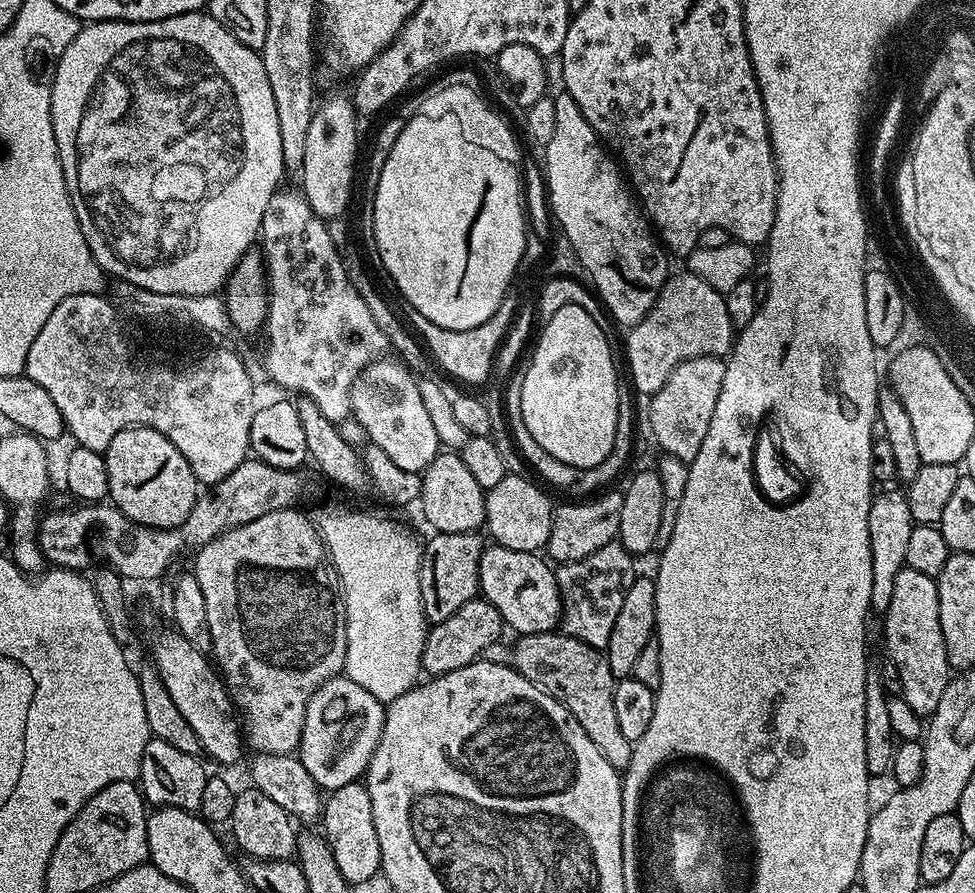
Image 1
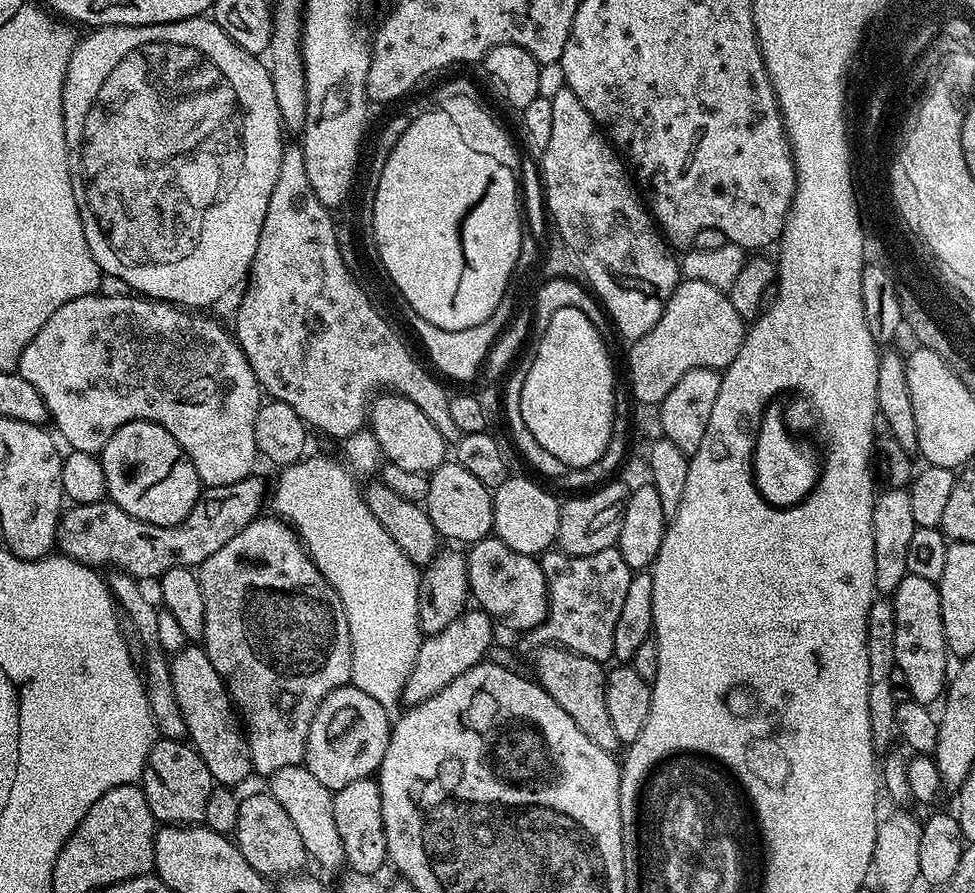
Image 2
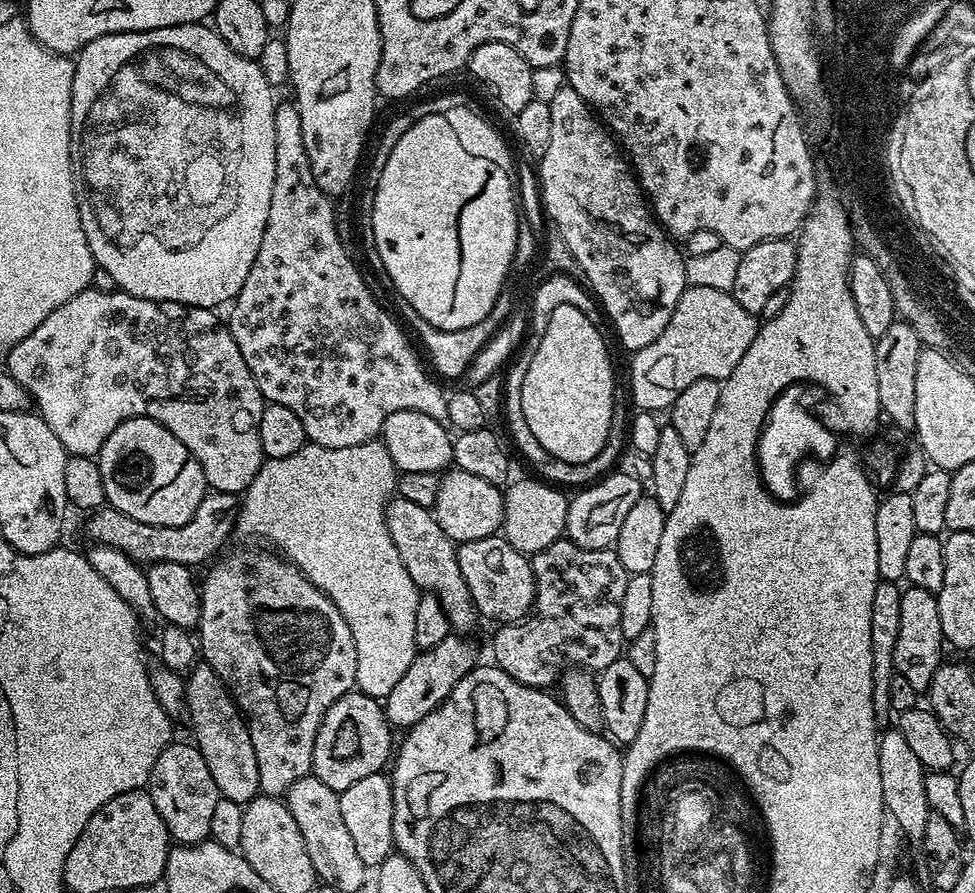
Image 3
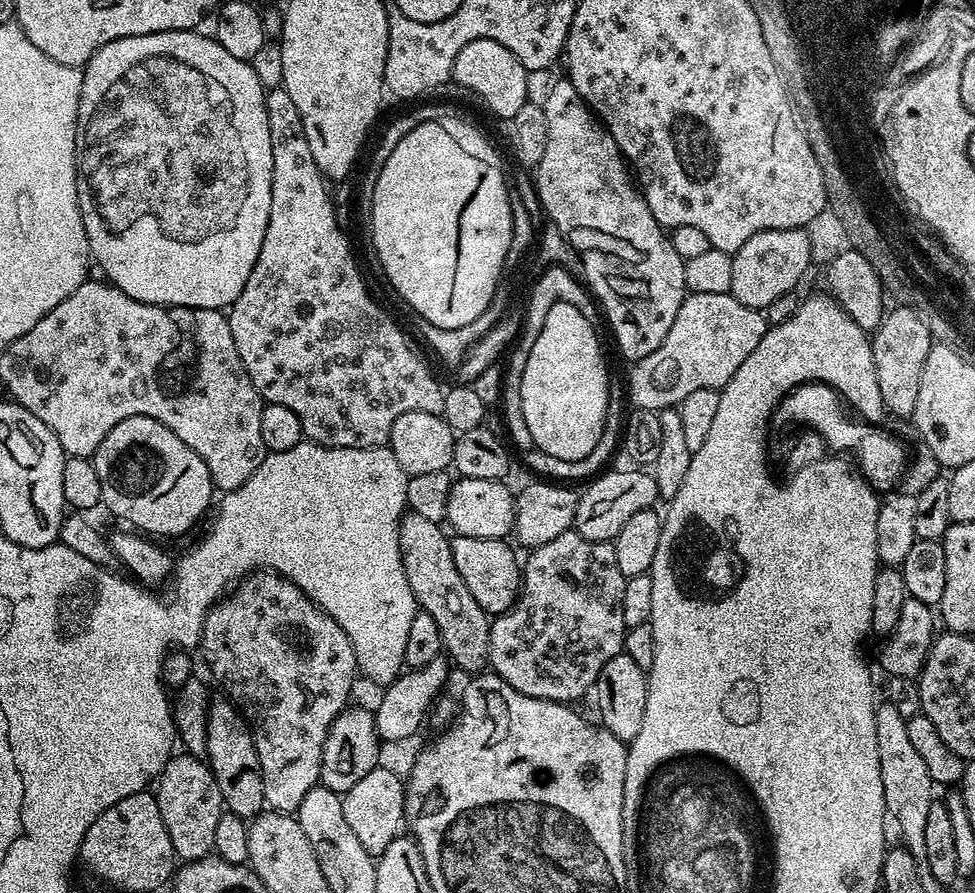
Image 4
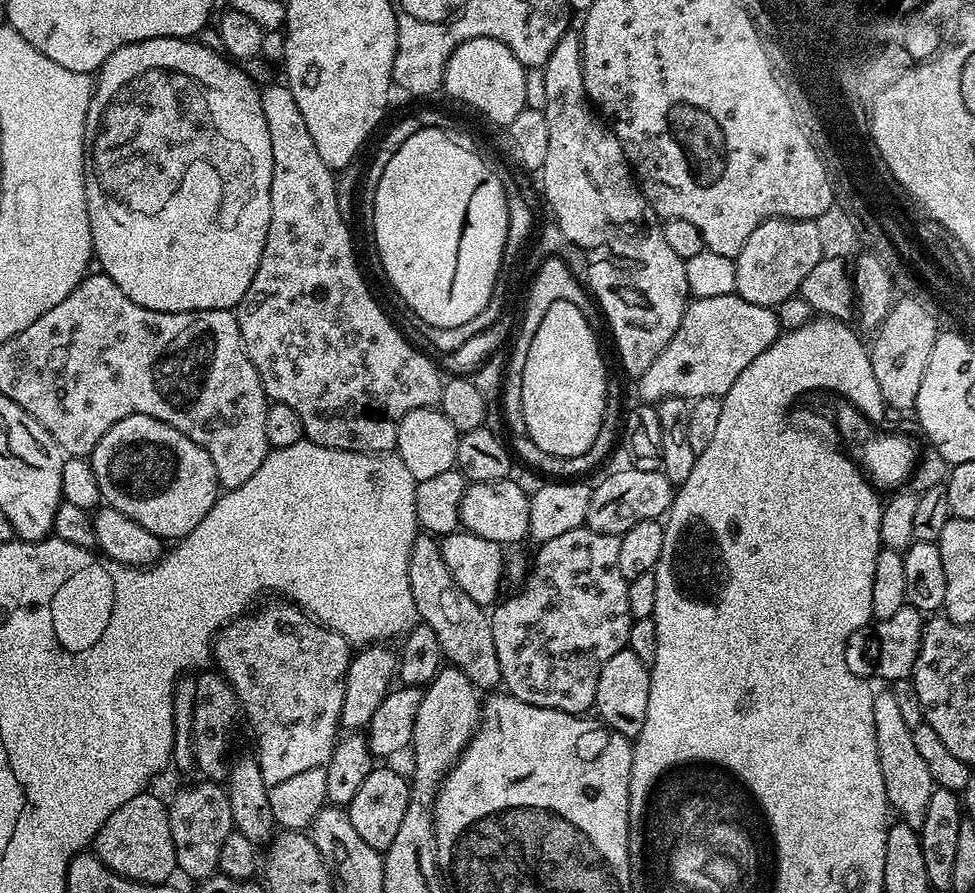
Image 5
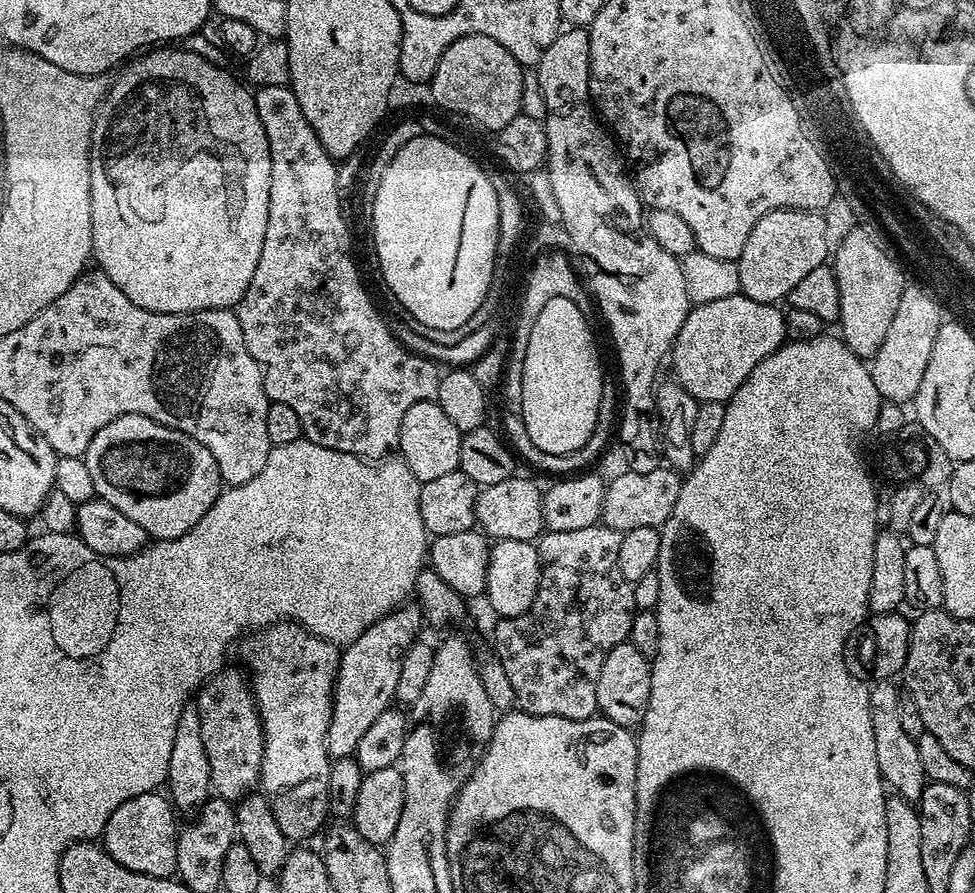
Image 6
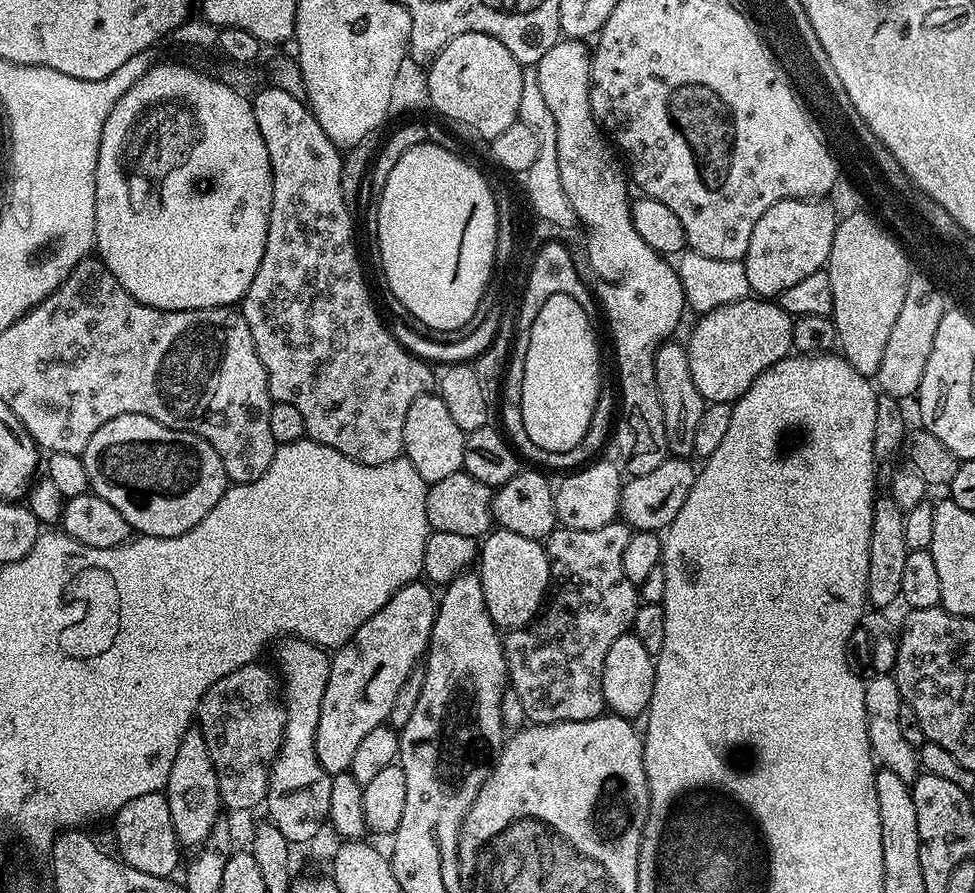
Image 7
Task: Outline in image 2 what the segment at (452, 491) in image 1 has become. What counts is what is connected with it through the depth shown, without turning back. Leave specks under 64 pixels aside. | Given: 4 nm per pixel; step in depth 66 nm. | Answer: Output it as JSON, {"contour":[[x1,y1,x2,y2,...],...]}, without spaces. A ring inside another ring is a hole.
{"contour":[[445,462,440,464,428,476,428,499,426,501,427,514,434,530,445,541,457,540,460,546,471,546,493,535,494,506,492,492,470,470,461,464]]}

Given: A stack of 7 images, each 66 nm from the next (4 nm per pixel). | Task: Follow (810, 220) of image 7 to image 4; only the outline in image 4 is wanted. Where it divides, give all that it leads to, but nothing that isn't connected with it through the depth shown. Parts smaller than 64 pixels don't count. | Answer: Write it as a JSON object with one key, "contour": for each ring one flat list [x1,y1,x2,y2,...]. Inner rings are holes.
{"contour":[[802,228,790,230,766,230,762,234,754,234,737,252,731,253,732,271,730,292,742,306,765,310,776,298,787,292,797,291,800,279,814,264,811,252,811,240,807,231]]}

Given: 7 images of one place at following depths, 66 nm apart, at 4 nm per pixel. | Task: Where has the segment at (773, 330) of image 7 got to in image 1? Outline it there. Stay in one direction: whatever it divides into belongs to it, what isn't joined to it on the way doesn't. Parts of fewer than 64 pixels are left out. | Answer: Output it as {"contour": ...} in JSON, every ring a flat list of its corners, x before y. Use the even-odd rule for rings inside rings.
{"contour":[[687,270,681,272,681,276,669,275,660,292,660,297,656,299,655,306,649,310,646,318,642,318,642,322,638,322,626,332,628,336,628,369,626,372,631,379,632,388,639,395,641,392,644,398,651,398,655,392,662,390,662,386,666,386,670,374,674,374,676,367,690,358,727,357,738,335,737,328,732,325,730,310,726,310,725,293,714,290,714,286,706,286,706,282,702,282,702,278,698,278,692,272]]}

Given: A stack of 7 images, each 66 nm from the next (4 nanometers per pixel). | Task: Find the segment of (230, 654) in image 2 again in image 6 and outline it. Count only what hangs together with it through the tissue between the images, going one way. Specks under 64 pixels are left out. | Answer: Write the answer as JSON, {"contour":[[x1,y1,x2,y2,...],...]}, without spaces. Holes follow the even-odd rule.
{"contour":[[279,620,276,624,267,624,259,632,245,635,239,641,238,652,239,648,239,663,250,677,252,697,256,700,256,709,260,711,264,731,259,785,271,804,271,813,284,836,289,841,302,842,305,841,302,839,312,835,321,826,321,818,328,809,332,761,328,754,328,727,332,717,332,695,336,689,341,649,306,630,295,620]]}

